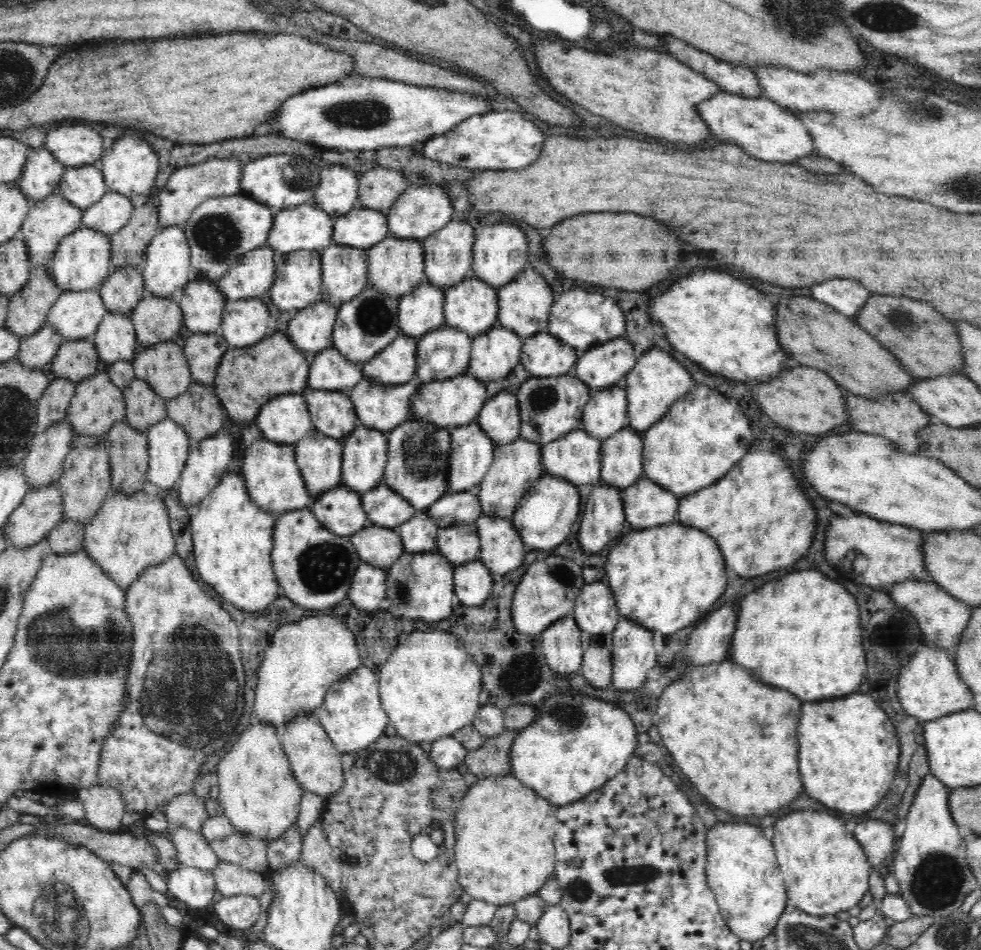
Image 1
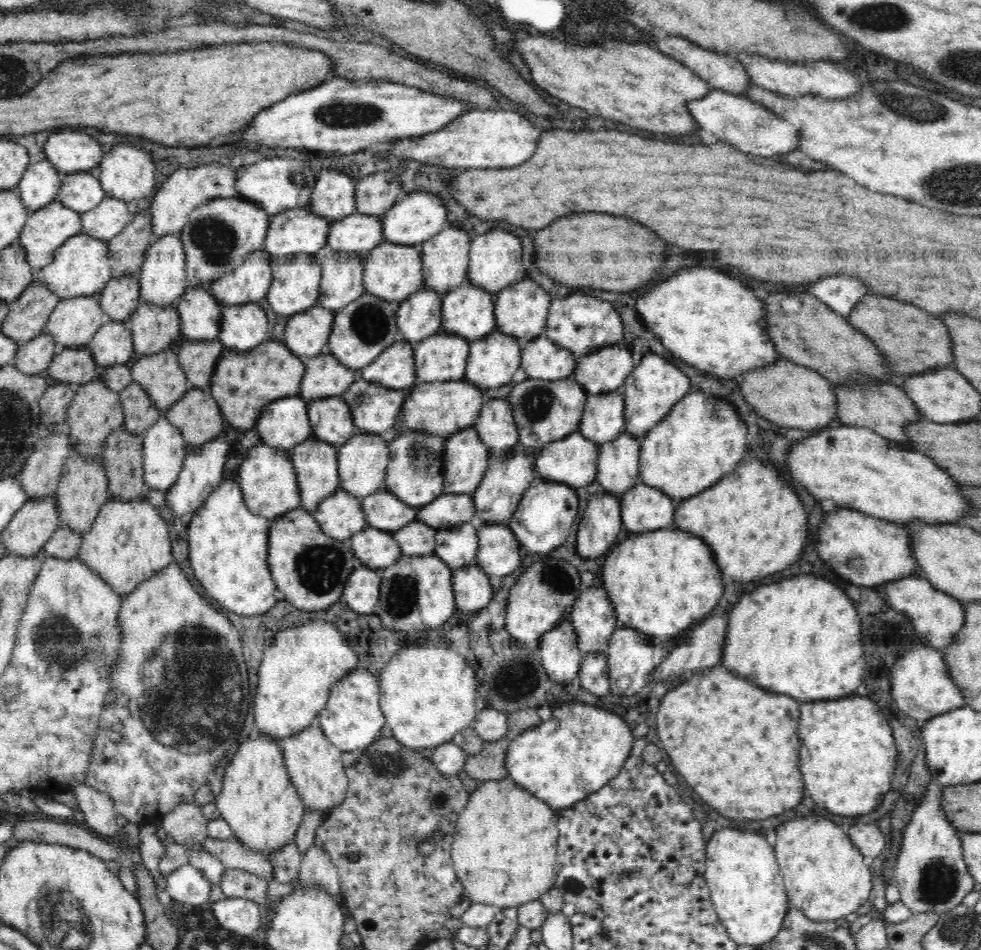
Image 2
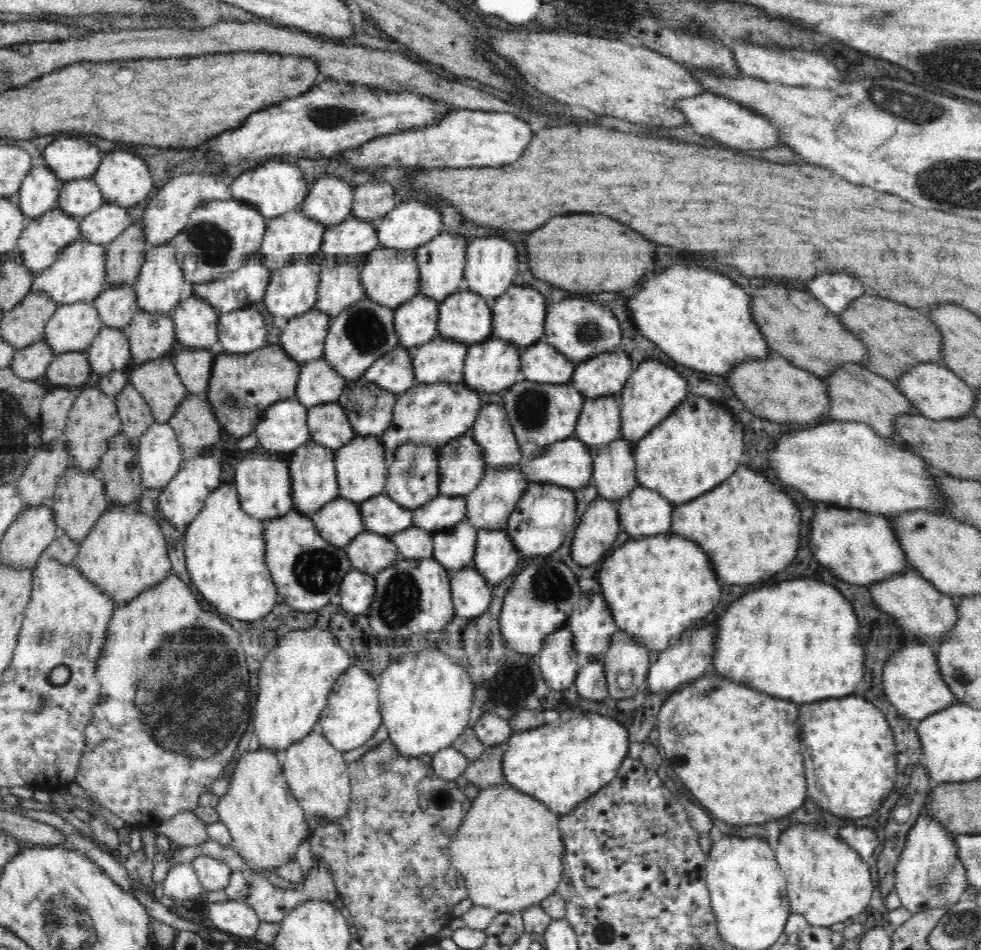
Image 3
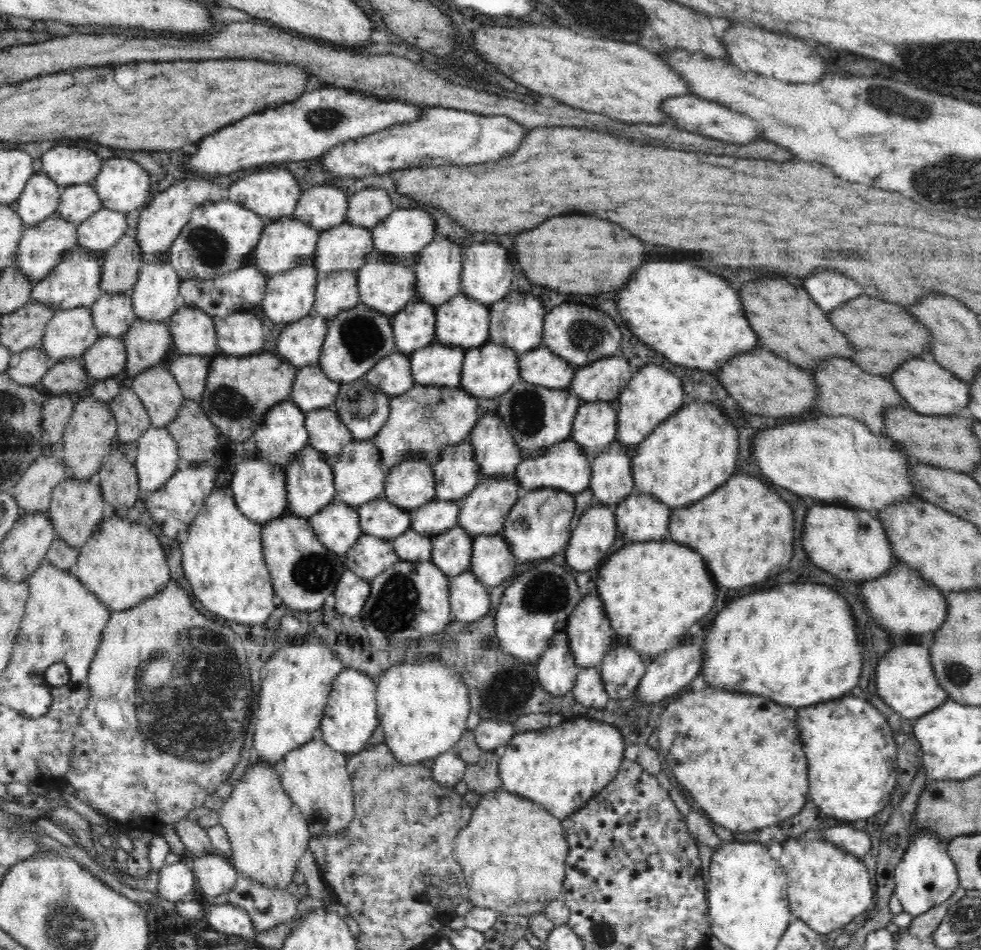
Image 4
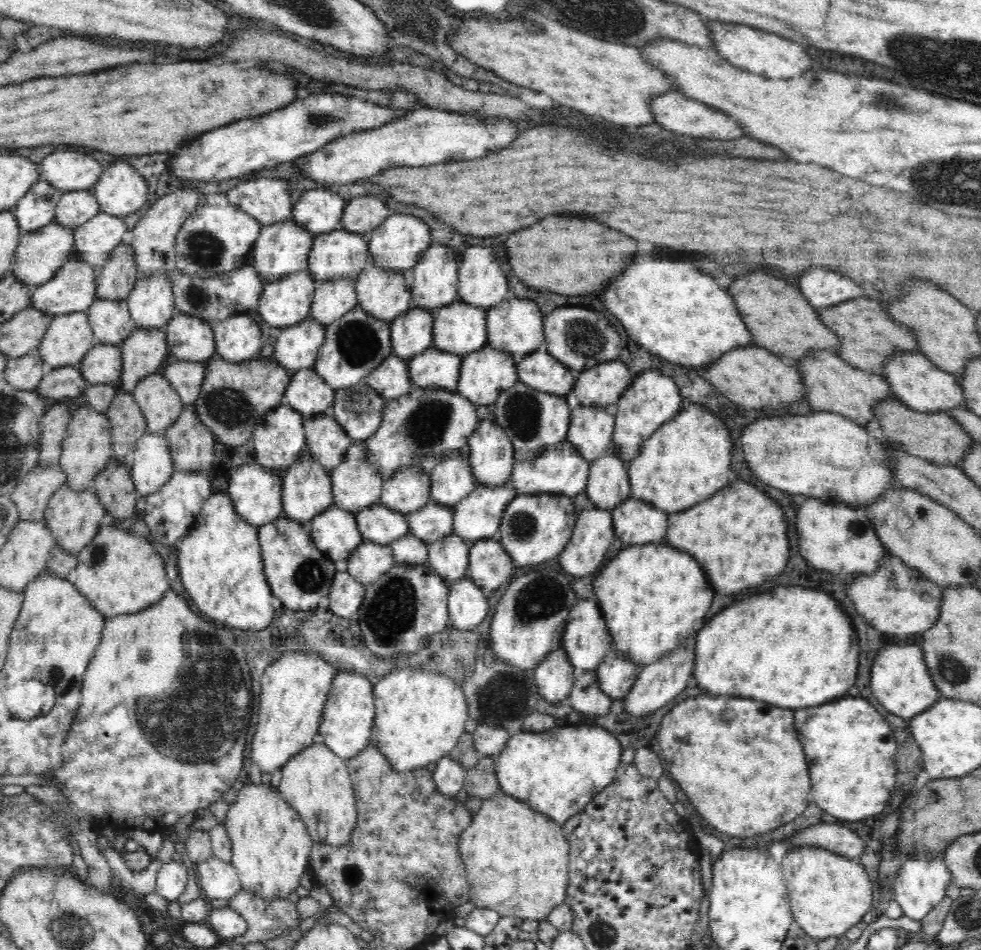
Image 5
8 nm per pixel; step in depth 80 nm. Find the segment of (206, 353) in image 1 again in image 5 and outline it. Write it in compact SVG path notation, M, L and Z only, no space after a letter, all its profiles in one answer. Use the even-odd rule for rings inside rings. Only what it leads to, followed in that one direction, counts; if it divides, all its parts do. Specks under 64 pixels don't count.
M180 359L166 367L163 375L172 384L178 395L180 395L182 404L195 404L204 382L205 368L206 363Z

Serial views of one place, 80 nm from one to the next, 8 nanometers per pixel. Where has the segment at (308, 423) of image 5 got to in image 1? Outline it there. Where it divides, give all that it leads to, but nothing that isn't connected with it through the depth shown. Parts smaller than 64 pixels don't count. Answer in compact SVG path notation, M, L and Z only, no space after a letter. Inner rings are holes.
M307 388L302 395L306 399L313 428L318 429L323 435L343 440L359 425L354 403L347 393Z

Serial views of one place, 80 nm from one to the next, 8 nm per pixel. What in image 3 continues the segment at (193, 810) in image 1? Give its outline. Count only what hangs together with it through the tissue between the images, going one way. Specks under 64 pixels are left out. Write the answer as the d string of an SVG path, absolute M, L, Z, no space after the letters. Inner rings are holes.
M193 810L180 811L170 820L164 819L154 830L157 835L166 836L183 847L197 848L202 842L210 840L207 834L207 825L197 818Z

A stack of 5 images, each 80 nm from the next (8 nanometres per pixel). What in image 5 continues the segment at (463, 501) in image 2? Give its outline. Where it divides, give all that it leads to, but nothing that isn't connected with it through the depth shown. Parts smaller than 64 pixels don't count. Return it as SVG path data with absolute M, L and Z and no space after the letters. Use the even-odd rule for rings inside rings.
M430 502L406 515L409 533L430 544L453 532L454 509L451 505Z

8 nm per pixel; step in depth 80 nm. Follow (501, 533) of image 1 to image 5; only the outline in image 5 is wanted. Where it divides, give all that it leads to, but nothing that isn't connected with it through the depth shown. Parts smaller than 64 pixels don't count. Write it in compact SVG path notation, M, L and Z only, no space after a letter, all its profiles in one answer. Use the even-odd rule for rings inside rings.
M482 539L470 543L468 576L480 588L500 588L512 576L514 565L502 543Z

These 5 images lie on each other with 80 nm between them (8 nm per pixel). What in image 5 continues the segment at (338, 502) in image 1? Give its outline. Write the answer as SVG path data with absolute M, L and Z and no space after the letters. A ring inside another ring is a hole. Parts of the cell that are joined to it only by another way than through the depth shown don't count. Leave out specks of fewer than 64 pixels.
M336 505L310 520L310 536L318 551L334 563L347 559L363 541L354 513Z

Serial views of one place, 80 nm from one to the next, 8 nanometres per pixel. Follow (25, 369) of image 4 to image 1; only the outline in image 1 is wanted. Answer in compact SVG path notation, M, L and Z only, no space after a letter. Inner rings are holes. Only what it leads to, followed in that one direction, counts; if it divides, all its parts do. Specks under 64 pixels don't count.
M45 324L39 331L21 340L18 362L30 369L47 370L62 345L62 335Z

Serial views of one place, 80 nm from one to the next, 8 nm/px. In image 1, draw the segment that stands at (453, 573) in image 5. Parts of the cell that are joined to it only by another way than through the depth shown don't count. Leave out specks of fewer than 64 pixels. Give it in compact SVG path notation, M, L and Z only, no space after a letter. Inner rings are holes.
M463 522L461 525L439 527L437 550L452 564L461 565L480 557L481 544L475 522Z

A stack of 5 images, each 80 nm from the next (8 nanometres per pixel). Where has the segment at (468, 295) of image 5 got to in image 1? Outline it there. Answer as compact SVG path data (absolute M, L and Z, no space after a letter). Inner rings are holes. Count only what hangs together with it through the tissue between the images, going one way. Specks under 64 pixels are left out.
M492 224L488 228L481 228L475 233L472 248L472 276L499 289L510 284L520 271L529 266L527 253L528 238L518 226Z

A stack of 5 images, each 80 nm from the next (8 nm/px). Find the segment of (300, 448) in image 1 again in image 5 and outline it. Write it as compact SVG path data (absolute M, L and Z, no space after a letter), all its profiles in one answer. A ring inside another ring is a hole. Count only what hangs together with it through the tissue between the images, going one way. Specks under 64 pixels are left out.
M307 451L302 452L301 459L289 466L282 477L282 508L283 516L286 518L308 523L315 516L333 506L331 470L314 461Z

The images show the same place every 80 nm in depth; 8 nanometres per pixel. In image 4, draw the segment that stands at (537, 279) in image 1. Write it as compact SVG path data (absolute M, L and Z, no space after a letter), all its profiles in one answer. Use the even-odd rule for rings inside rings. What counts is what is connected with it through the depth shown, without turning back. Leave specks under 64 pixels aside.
M512 291L504 299L494 302L488 308L490 312L490 342L502 344L517 354L524 354L543 346L543 324L547 310L536 296Z

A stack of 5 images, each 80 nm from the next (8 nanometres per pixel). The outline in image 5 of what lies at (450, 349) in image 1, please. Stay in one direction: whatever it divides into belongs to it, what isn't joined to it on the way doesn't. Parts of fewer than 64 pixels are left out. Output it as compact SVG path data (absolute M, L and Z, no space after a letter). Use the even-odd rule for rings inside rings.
M433 346L406 363L413 386L456 391L463 357Z

